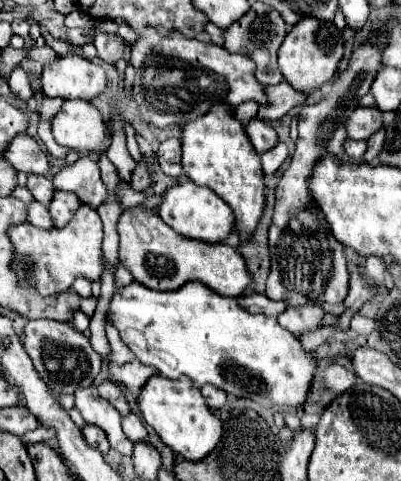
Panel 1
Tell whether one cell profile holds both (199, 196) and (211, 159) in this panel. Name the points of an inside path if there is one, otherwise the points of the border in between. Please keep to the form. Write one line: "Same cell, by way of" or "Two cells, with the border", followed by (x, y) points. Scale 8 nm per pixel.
Two cells, with the border (184, 179), (192, 180), (195, 184), (201, 184), (201, 186), (212, 189), (232, 209), (234, 216)

